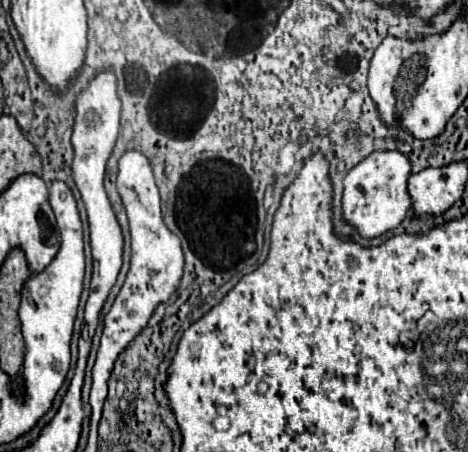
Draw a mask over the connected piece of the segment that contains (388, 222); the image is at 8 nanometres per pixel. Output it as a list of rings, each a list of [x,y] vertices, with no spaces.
[[[399,150],[371,152],[361,160],[345,178],[343,192],[343,216],[351,222],[361,236],[375,238],[387,230],[393,230],[405,218],[411,208],[411,194],[407,190],[407,180],[411,176],[411,160]]]

